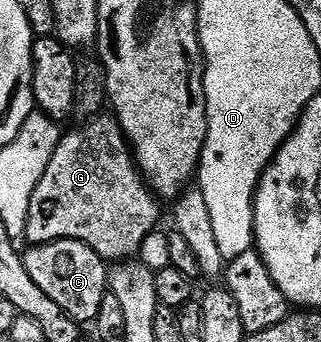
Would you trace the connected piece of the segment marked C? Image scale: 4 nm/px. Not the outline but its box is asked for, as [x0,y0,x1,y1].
[22,239,108,325]

